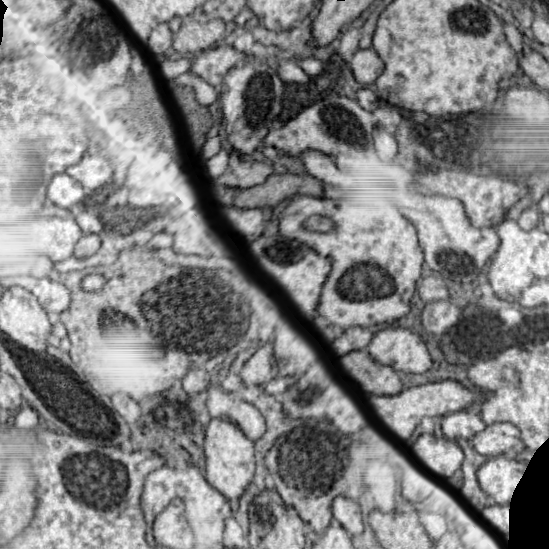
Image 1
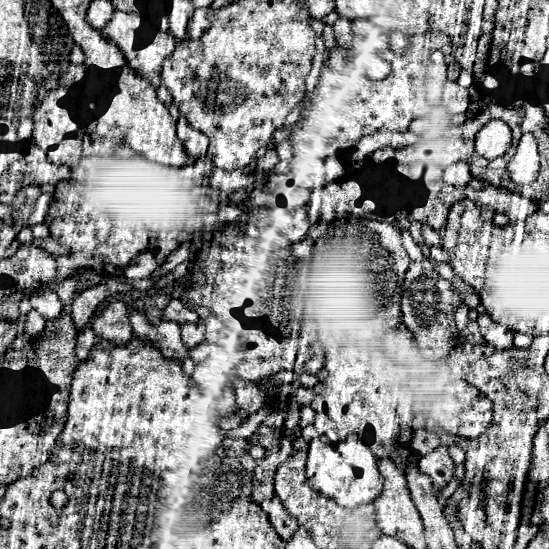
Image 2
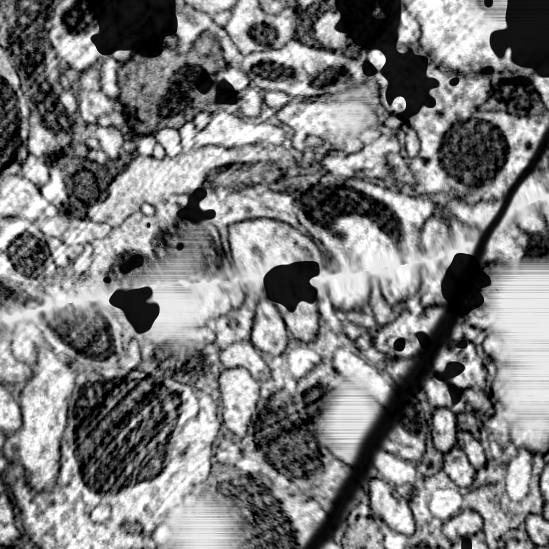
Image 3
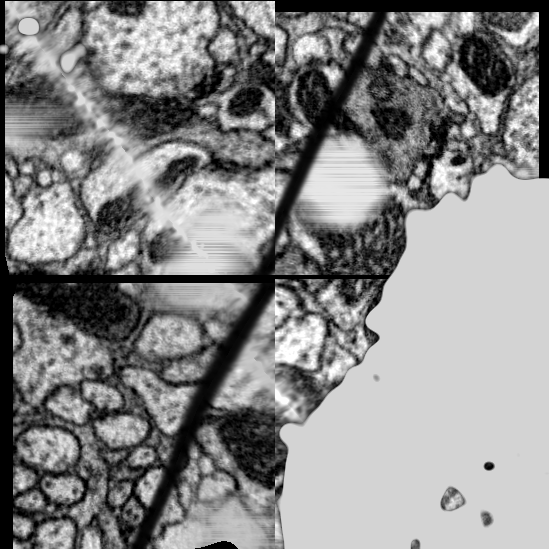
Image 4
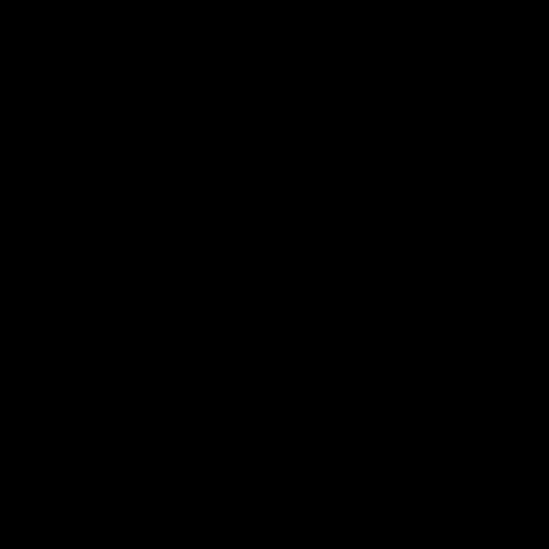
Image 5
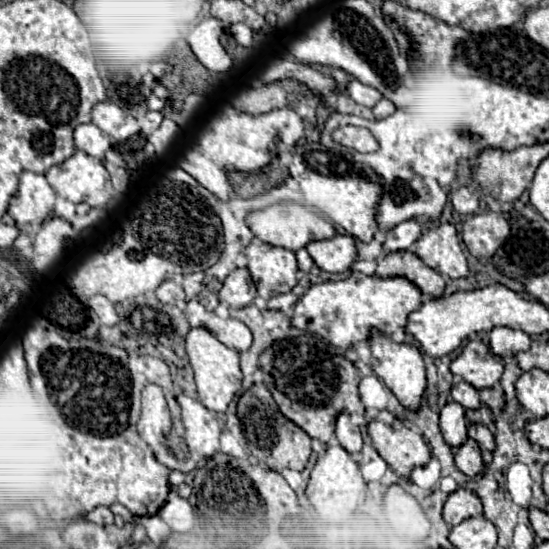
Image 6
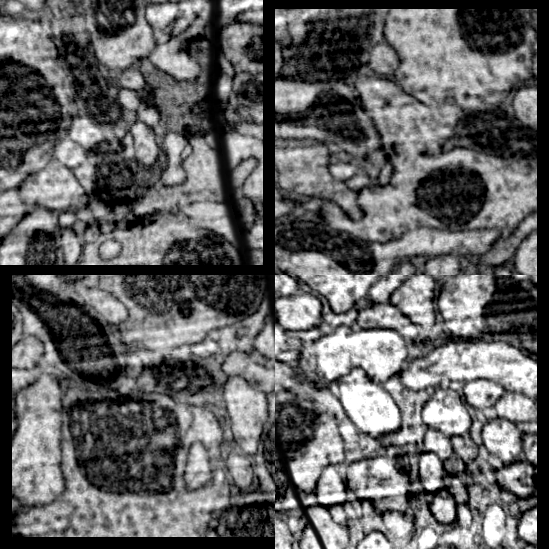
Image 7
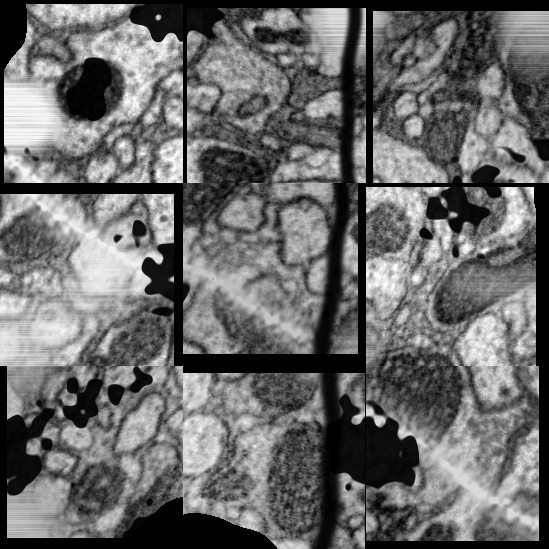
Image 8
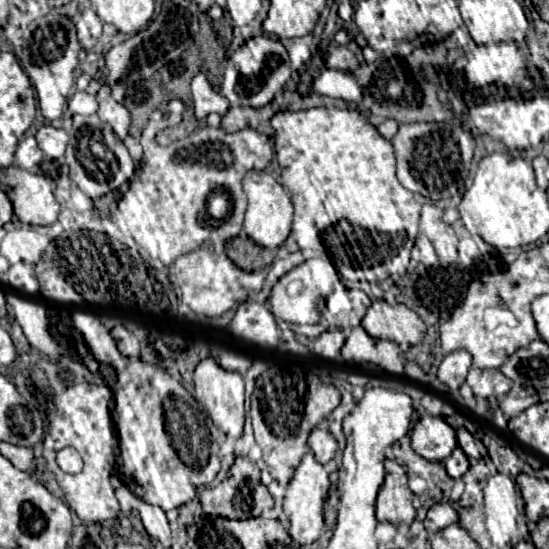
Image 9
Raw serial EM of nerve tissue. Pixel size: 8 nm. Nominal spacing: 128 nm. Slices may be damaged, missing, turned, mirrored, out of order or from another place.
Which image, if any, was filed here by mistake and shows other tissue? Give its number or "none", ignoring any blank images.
2

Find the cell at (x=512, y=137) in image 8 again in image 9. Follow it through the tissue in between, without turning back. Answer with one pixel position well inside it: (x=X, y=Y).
(x=33, y=200)

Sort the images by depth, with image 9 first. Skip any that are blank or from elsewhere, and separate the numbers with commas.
9, 4, 1, 6, 7, 3, 8

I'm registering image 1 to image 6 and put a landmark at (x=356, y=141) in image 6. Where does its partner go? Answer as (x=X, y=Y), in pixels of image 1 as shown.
(x=328, y=226)

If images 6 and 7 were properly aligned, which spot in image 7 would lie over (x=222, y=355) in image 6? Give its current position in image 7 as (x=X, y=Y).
(x=261, y=406)

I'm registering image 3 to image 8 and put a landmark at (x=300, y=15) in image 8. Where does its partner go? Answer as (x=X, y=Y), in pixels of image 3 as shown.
(x=263, y=38)

